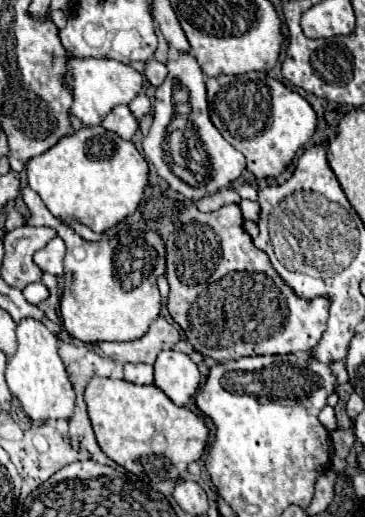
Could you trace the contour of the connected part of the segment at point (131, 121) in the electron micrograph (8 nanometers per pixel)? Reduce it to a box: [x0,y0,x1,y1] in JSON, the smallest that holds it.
[102,106,138,140]

